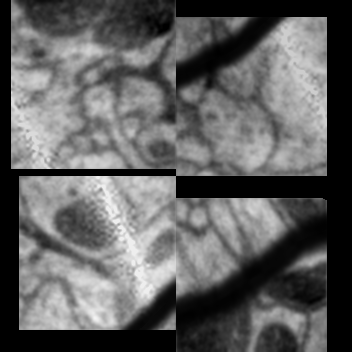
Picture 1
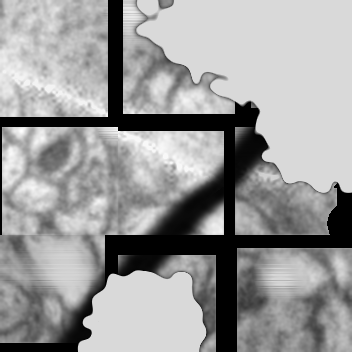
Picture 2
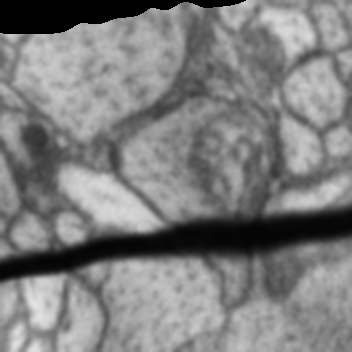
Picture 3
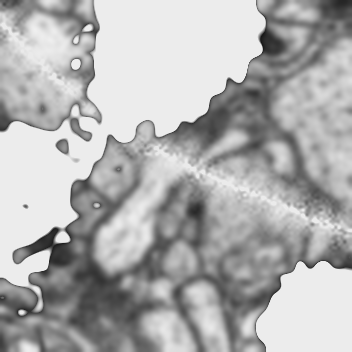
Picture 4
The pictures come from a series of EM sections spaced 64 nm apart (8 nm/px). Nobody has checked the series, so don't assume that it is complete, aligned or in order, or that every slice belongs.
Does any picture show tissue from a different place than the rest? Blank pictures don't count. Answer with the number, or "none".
1

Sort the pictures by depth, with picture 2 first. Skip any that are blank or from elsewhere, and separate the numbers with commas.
2, 4, 3

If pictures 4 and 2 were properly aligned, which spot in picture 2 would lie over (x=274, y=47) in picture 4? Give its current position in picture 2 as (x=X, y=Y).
(x=63, y=141)

